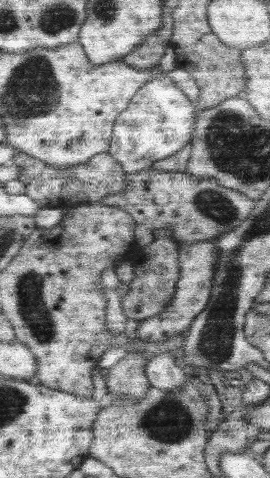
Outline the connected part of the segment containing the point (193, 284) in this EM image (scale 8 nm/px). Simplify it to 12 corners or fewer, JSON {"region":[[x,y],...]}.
{"region":[[213,241],[177,245],[174,298],[136,328],[139,343],[187,332],[212,296]]}

